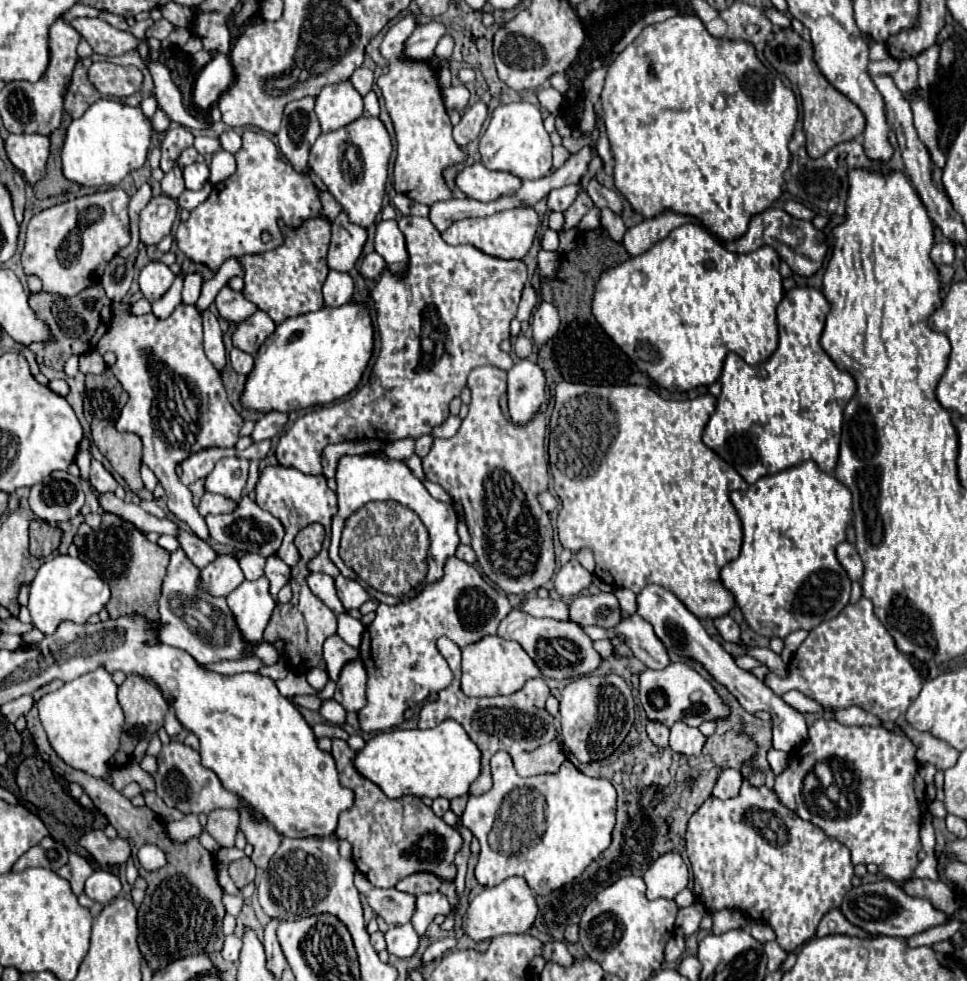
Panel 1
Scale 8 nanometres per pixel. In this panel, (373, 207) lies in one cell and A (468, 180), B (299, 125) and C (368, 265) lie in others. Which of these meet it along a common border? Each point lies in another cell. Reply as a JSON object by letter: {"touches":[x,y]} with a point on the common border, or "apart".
{"A":"apart","B":{"touches":[309,150]},"C":"apart"}

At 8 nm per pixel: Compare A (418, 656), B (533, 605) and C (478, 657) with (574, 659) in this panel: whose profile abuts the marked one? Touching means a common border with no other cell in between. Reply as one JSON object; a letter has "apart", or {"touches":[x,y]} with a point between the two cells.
{"A":{"touches":[503,619]},"B":{"touches":[542,616]},"C":{"touches":[523,650]}}

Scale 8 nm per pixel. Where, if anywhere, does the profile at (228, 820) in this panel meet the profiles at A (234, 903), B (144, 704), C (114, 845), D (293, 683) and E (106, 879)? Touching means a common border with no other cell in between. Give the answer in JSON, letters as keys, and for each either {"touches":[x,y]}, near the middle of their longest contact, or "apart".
{"A":"apart","B":"apart","C":"apart","D":"apart","E":"apart"}

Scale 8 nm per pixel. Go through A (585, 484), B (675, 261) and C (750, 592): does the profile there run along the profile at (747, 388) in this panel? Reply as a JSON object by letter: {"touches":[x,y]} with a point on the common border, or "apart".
{"A":{"touches":[716,452]},"B":{"touches":[769,355]},"C":{"touches":[792,466]}}

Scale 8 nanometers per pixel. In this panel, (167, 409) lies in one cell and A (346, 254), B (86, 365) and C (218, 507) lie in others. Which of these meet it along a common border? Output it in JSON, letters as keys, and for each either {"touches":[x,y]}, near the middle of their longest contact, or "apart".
{"A":"apart","B":{"touches":[98,352]},"C":{"touches":[199,511]}}

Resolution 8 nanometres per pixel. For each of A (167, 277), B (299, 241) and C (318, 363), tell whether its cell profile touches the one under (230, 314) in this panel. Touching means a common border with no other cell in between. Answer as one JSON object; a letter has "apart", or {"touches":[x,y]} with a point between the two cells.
{"A":"apart","B":{"touches":[249,300]},"C":"apart"}

